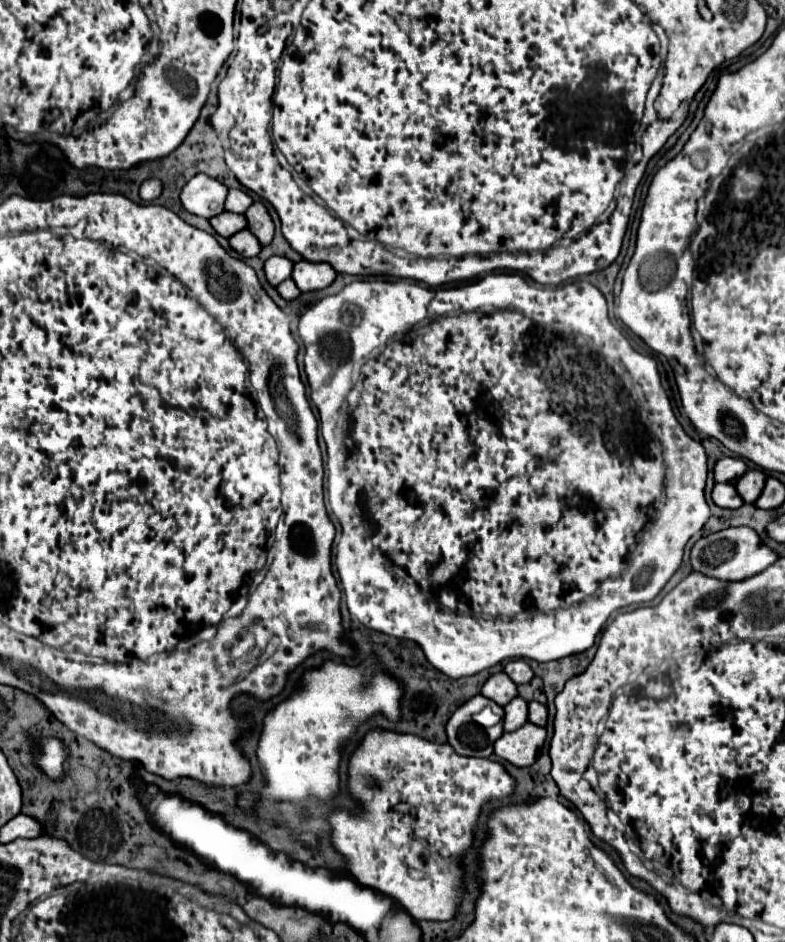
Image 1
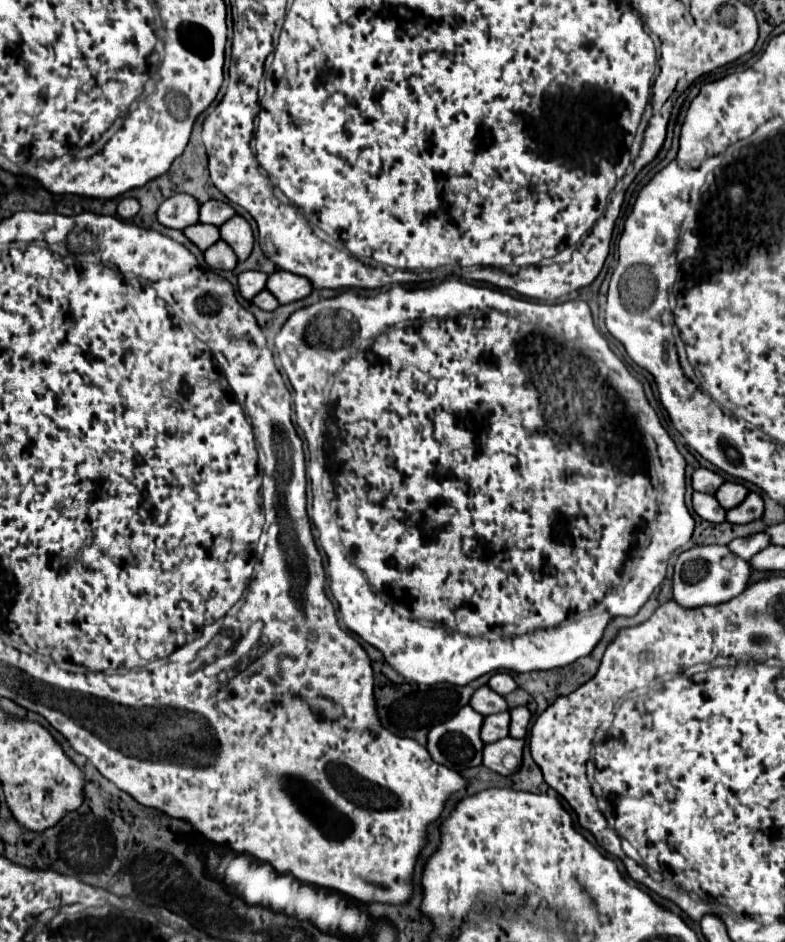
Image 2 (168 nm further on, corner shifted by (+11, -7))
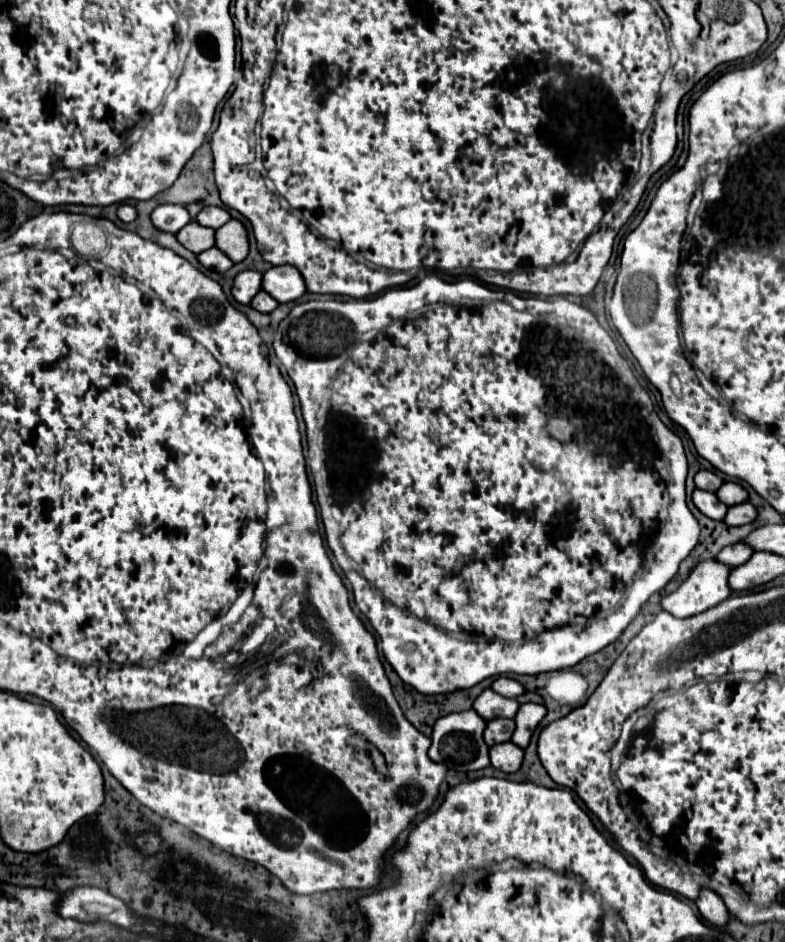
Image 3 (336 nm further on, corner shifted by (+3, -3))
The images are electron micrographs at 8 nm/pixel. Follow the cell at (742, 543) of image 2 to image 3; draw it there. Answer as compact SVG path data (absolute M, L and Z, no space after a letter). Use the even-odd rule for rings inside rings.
M737 542L737 544L731 544L731 546L725 546L719 554L717 554L717 560L721 560L723 564L729 564L729 566L739 566L739 564L745 564L753 554L753 548L747 544L747 542Z

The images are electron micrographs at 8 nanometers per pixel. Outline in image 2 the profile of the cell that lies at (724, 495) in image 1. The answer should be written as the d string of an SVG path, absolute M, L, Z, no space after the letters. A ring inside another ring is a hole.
M693 492L693 510L695 510L703 520L709 520L709 522L713 522L713 524L725 522L725 510L719 506L719 502L715 500L715 496L711 496L711 494Z

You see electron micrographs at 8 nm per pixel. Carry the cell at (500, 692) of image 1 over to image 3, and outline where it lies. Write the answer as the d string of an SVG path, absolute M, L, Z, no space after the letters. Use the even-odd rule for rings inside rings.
M487 688L477 696L473 708L485 720L491 720L491 718L515 718L519 702L513 700L513 698L505 698L501 694L493 692L491 688Z

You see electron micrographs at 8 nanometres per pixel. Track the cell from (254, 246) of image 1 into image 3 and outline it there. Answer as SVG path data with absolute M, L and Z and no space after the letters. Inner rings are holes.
M213 246L213 248L205 250L205 252L201 252L201 254L199 254L199 262L201 262L203 266L211 268L211 270L221 272L221 274L227 272L227 270L233 266L233 262L225 256L225 252L219 252L217 246Z

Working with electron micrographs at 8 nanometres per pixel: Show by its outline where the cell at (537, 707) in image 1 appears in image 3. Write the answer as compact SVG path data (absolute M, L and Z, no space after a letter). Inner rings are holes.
M521 704L517 716L515 716L515 722L517 722L517 728L513 732L513 742L521 748L527 748L529 740L531 740L531 734L533 730L537 728L537 724L543 720L545 716L545 706L543 704Z

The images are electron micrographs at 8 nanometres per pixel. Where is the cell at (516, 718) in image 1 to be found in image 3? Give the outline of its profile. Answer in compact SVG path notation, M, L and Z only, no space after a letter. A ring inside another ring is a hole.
M493 718L493 720L489 720L487 728L485 728L487 746L511 740L513 728L515 728L515 720L511 720L511 718Z

